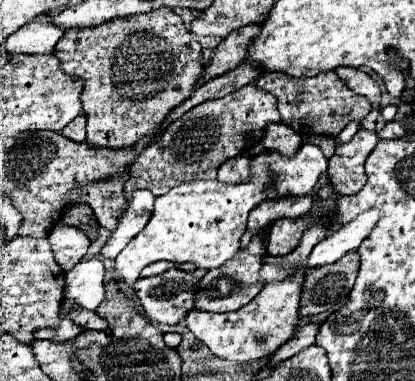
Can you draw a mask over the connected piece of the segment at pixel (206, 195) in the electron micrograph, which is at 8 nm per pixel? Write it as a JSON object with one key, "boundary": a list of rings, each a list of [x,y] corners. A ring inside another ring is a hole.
{"boundary":[[[305,143],[291,159],[277,151],[265,151],[251,159],[251,181],[239,185],[225,185],[221,181],[189,181],[173,187],[169,193],[157,197],[155,211],[147,227],[131,239],[131,243],[117,255],[115,271],[125,285],[139,279],[139,271],[155,261],[195,263],[199,269],[217,269],[239,251],[239,239],[247,229],[247,217],[253,207],[265,199],[301,197],[309,195],[319,177],[327,171],[327,159],[317,145]]]}

